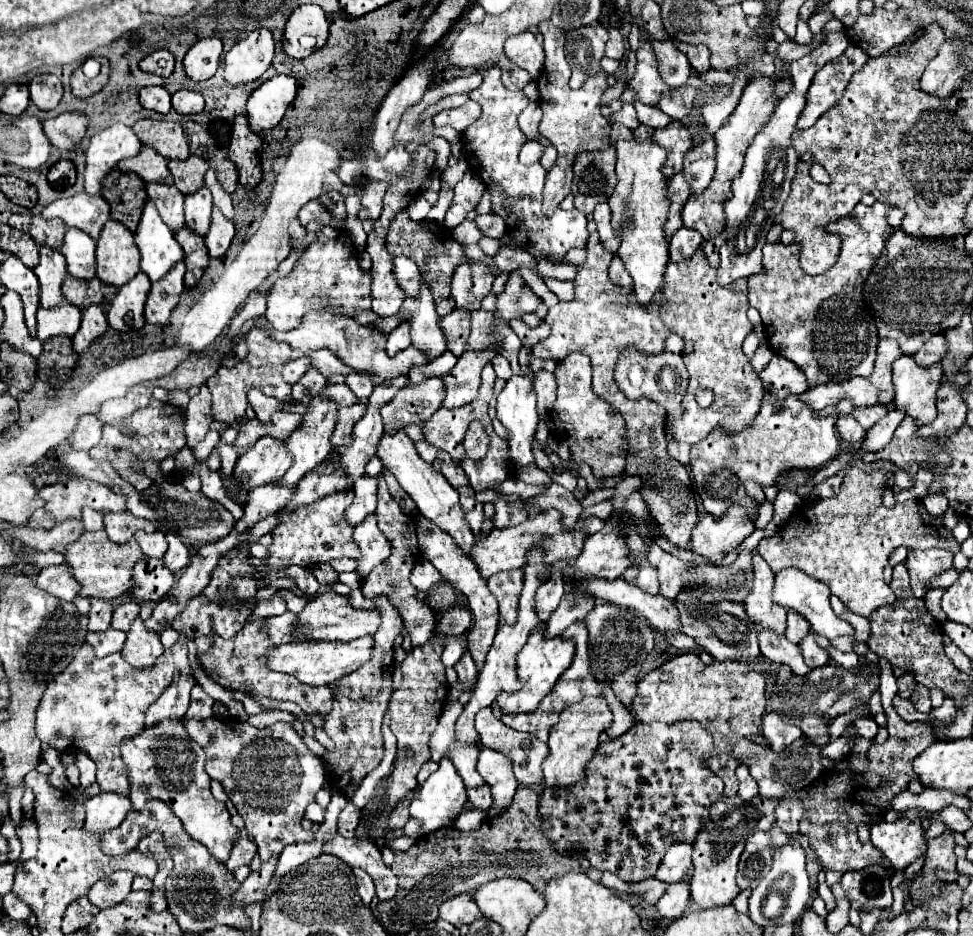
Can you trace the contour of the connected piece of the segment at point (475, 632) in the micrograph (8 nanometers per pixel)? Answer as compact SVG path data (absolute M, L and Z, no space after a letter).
M420 517L418 525L416 525L416 533L418 533L420 551L424 553L424 557L430 559L430 563L440 571L444 581L448 581L454 589L462 591L468 597L468 607L472 611L472 627L468 631L468 651L470 651L472 659L476 661L476 667L482 669L486 655L492 647L492 639L494 639L496 629L498 629L496 597L492 595L492 591L488 591L488 583L486 583L486 579L480 577L478 567L472 563L472 559L466 557L460 551L460 547L456 547L456 541L446 531L440 531L440 527L436 527L436 523L428 523L428 519Z

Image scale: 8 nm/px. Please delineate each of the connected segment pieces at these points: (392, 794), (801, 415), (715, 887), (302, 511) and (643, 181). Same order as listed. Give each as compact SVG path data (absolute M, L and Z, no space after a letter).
M428 641L422 647L412 647L412 653L402 661L402 683L392 693L388 703L388 715L390 715L390 731L398 739L398 751L392 765L392 773L386 781L386 799L388 799L388 811L392 811L400 799L404 799L406 793L414 791L418 787L416 775L420 767L430 759L430 747L428 737L436 729L436 723L444 711L444 703L448 699L448 685L444 675L444 665L440 661L442 655L442 643L440 641Z
M766 393L760 413L742 433L726 435L722 429L714 429L702 443L692 447L692 477L696 481L696 493L700 495L706 513L716 519L724 515L730 505L738 505L750 519L758 519L760 503L746 493L746 481L754 481L762 489L772 487L782 473L824 467L840 453L834 407L814 413L796 395L788 395L782 411L776 413L772 407L772 397Z
M738 795L722 797L710 807L708 827L700 831L700 835L696 837L694 853L692 853L694 875L690 881L690 895L696 907L700 909L726 907L738 897L740 887L736 885L736 869L748 833L756 829L770 829L774 821L774 807L776 807L776 799L754 797L752 801L742 801Z
M340 491L326 495L320 503L312 503L308 507L298 507L292 513L280 515L280 523L274 527L274 543L270 545L270 555L266 557L266 565L270 567L288 567L288 565L316 565L328 563L338 557L360 557L356 543L352 541L352 527L344 521L344 511L352 503L354 491Z
M640 123L632 129L632 139L624 139L616 143L616 175L618 183L608 199L612 209L612 229L620 235L620 247L616 255L622 259L626 271L634 279L634 295L636 303L646 307L654 295L658 293L664 271L670 261L670 245L664 235L664 223L668 221L668 179L662 173L662 165L666 161L666 151L654 141L654 129Z

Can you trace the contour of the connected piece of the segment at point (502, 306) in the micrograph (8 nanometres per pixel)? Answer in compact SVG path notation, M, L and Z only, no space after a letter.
M512 271L506 289L496 297L496 315L504 323L510 323L512 319L520 319L520 315L524 313L532 313L540 301L540 297L524 287L522 275L518 271Z

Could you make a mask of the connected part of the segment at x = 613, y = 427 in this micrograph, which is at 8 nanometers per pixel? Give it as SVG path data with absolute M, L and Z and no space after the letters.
M584 353L568 355L564 361L558 363L554 375L558 383L558 397L550 413L550 419L556 427L556 433L568 437L572 459L576 463L580 461L588 463L596 479L618 477L618 473L624 471L624 457L626 457L624 419L618 413L614 413L604 399L594 395L588 355Z

